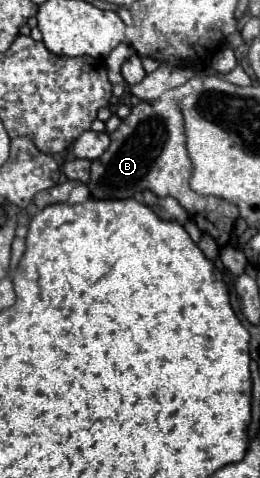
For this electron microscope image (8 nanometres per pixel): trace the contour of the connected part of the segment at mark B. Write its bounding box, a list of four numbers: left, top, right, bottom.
[88,99,238,235]

